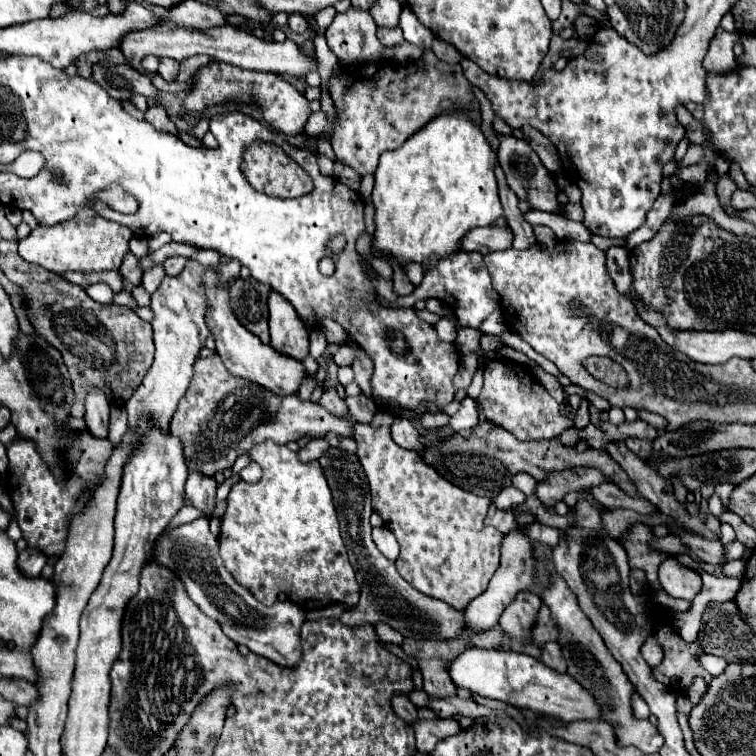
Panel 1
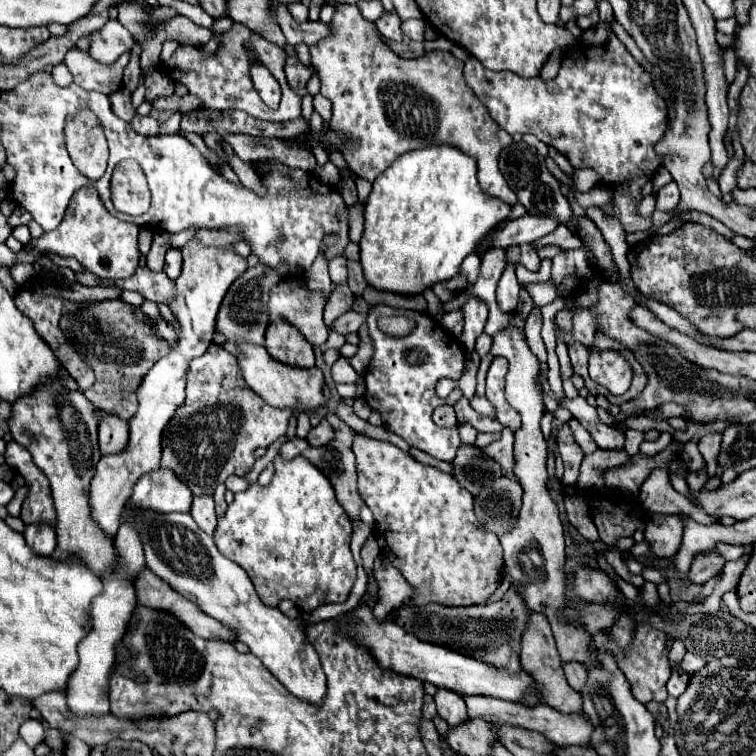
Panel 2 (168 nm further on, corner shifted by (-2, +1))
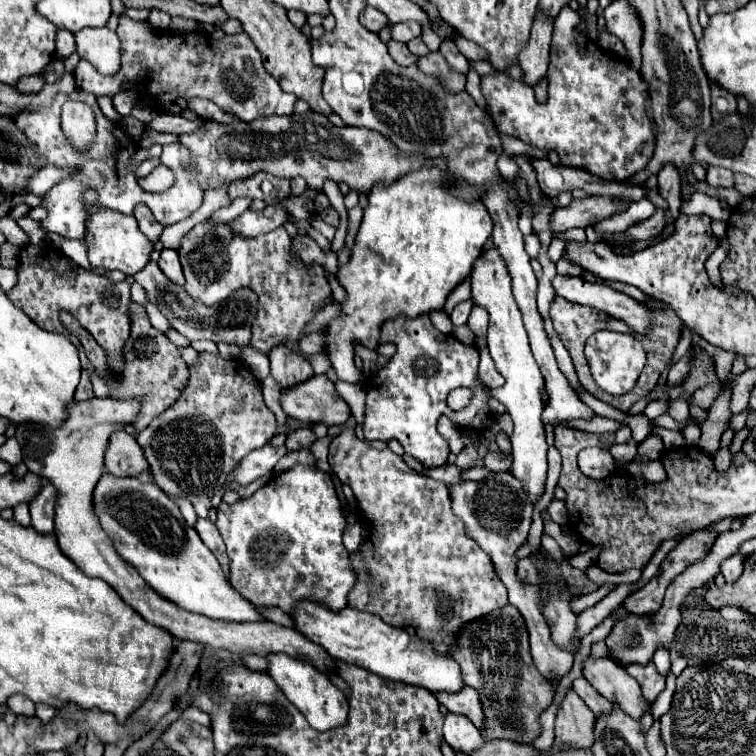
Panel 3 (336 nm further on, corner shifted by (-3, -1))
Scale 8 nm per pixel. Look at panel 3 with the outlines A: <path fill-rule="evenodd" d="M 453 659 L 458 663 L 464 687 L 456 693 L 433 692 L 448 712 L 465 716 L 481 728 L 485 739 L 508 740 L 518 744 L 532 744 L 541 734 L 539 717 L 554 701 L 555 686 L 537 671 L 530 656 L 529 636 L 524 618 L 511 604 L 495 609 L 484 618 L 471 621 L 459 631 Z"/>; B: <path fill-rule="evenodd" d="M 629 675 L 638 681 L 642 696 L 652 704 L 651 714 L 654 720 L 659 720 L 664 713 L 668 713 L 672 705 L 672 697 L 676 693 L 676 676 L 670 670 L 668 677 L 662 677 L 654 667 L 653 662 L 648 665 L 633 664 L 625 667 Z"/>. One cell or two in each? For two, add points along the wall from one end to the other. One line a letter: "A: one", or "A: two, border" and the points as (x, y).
A: two, border (465, 686), (471, 686), (478, 694), (482, 711), (482, 728)
B: two, border (665, 678), (664, 689), (653, 703)

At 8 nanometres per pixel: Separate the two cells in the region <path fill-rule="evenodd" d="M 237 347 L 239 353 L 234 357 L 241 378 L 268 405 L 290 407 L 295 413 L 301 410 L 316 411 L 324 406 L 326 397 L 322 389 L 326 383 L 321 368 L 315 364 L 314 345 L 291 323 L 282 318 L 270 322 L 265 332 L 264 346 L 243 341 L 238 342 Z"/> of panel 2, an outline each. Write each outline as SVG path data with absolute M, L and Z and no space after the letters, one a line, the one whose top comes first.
M276 319L267 326L265 343L271 357L286 365L295 367L316 367L314 345L311 345L303 334L285 321Z
M248 341L238 342L237 347L239 347L239 353L234 357L241 378L268 405L277 408L290 407L295 413L301 410L316 411L319 407L324 406L326 397L323 396L322 389L326 383L321 368L286 365L271 357L265 346Z

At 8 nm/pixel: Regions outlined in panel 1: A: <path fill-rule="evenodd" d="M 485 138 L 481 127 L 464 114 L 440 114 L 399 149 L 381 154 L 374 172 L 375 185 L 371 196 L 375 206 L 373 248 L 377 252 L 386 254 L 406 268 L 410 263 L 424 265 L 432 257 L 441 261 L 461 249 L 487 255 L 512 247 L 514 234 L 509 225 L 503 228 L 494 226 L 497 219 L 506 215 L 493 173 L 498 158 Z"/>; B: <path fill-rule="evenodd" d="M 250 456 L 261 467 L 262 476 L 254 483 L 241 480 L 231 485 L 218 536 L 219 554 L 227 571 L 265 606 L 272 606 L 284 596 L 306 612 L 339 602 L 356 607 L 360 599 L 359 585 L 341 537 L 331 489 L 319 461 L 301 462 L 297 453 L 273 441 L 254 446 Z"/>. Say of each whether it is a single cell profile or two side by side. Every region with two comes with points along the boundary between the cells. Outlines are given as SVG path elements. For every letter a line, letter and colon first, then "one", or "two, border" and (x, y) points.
A: two, border (493, 225), (473, 227), (460, 240), (461, 248)
B: one

